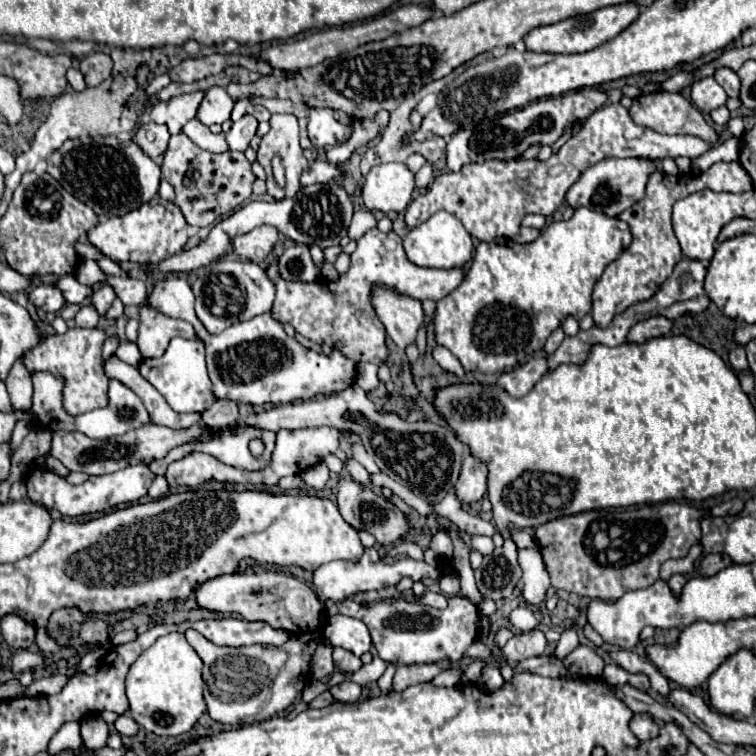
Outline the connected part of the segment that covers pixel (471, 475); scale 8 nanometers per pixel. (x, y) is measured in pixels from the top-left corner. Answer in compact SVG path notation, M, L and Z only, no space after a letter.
M466 453L462 461L462 471L456 481L454 493L462 507L470 507L474 501L482 501L486 493L486 467Z

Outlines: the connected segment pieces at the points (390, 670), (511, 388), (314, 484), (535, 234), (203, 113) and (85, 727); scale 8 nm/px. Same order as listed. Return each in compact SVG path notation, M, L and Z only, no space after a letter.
M388 665L386 667L386 671L384 671L384 675L378 679L378 687L382 689L382 693L388 693L390 691L390 685L392 685L392 677L394 677L394 673L396 673L396 665Z
M532 357L528 363L512 369L510 373L502 373L496 385L506 389L512 397L524 397L548 371L546 357Z
M318 463L318 465L302 471L300 477L306 483L306 487L310 487L310 489L324 489L324 485L328 481L328 467L324 463Z
M520 227L520 231L516 233L514 241L516 243L532 243L532 239L540 237L540 229L528 229L528 227Z
M212 87L206 91L200 107L198 107L198 115L196 119L200 119L204 125L214 125L214 123L224 123L230 119L234 101L230 99L230 95L226 93L224 87Z
M90 717L82 721L82 741L86 743L86 747L96 749L96 747L104 747L108 739L108 725L102 717Z

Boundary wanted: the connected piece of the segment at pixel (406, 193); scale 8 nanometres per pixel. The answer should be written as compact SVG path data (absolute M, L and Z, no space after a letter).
M404 163L376 165L364 177L362 199L368 211L404 213L412 201L414 175Z

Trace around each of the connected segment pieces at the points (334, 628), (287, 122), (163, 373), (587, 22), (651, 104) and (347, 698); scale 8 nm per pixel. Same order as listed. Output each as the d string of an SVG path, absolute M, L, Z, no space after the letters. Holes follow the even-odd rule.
M334 615L326 621L324 637L330 639L334 647L352 651L356 657L372 649L372 637L364 621L346 615Z
M272 115L270 125L272 125L270 133L261 138L257 162L266 171L268 195L272 195L274 199L286 199L296 195L296 191L300 191L300 175L304 167L308 167L308 161L300 147L300 129L298 119L294 115ZM274 155L280 155L286 167L288 185L284 189L278 189L272 179L270 161Z
M174 337L162 357L144 359L138 369L140 369L140 375L164 395L164 399L168 401L168 405L174 411L204 413L214 401L212 383L208 379L206 361L204 361L204 341L200 337L196 337L196 339Z
M624 3L624 5L612 5L612 7L602 7L594 13L580 15L580 17L570 17L560 23L548 25L548 27L536 27L532 29L526 37L526 49L534 53L586 53L602 43L614 39L620 31L624 31L634 19L638 17L638 5L636 3Z
M658 91L658 93L650 93L650 95L640 95L640 97L634 99L634 105L630 109L630 117L634 119L634 123L650 127L650 129L654 129L658 133L664 133L664 135L686 133L686 135L700 137L700 139L704 139L712 145L718 141L718 133L704 121L702 113L690 101L686 101L680 93Z
M342 681L342 683L334 685L334 687L330 687L330 691L332 691L332 697L336 701L342 701L342 703L354 703L362 695L362 687L358 683L354 683L354 681Z

